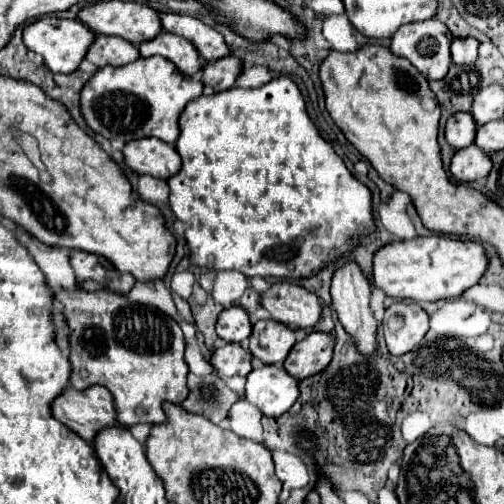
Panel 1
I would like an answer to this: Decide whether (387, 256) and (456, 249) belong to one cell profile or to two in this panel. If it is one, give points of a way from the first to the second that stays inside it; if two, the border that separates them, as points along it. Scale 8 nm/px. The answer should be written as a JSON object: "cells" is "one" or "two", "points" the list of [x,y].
{"cells":"one","points":[[437,272]]}

